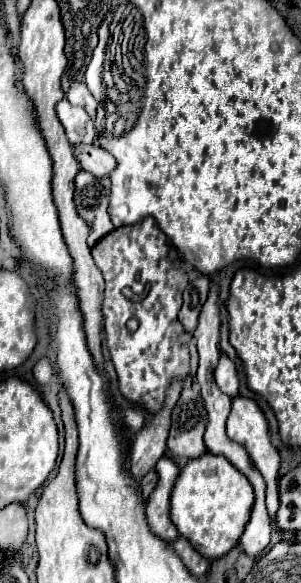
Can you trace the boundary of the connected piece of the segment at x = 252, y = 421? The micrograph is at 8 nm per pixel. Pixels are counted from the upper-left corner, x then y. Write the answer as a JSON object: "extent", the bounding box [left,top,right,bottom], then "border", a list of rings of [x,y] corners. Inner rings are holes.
{"extent":[227,397,279,519],"border":[[[233,397],[233,407],[231,407],[231,415],[227,419],[227,437],[239,445],[243,445],[253,461],[253,465],[259,469],[259,473],[263,475],[265,483],[267,483],[267,513],[271,519],[275,519],[277,509],[279,509],[279,489],[277,489],[277,469],[279,469],[279,453],[277,449],[271,445],[269,439],[269,425],[267,419],[263,415],[263,411],[257,407],[257,403],[253,399],[247,397]]]}

